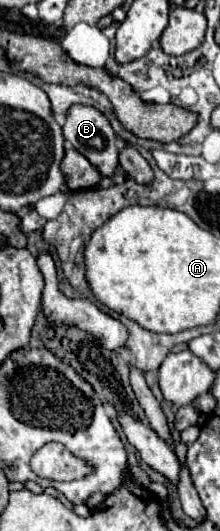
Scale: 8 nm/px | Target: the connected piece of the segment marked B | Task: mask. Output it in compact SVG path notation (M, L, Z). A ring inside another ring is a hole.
M73 104L67 110L63 124L65 140L79 150L103 176L111 176L117 166L117 136L107 116L83 104Z

